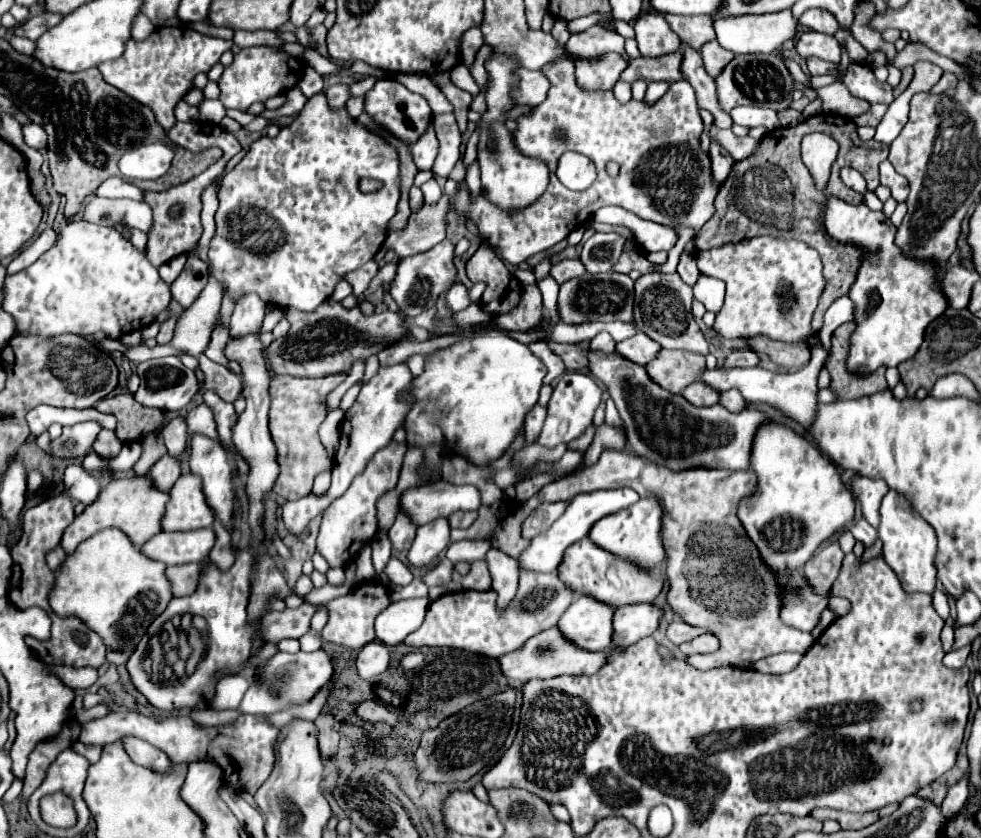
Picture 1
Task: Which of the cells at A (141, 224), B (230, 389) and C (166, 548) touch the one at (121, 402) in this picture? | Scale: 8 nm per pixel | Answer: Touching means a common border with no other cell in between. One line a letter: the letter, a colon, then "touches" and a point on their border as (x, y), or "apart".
A: apart
B: apart
C: apart

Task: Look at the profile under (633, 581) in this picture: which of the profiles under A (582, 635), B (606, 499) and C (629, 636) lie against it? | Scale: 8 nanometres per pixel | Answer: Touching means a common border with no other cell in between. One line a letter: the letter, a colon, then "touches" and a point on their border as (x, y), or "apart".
A: touches (597, 600)
B: touches (567, 548)
C: touches (633, 603)

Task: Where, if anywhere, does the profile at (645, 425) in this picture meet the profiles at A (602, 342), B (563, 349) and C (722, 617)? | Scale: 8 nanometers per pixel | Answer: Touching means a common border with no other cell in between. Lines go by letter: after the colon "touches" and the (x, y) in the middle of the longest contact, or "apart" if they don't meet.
A: touches (601, 352)
B: touches (587, 360)
C: touches (682, 469)

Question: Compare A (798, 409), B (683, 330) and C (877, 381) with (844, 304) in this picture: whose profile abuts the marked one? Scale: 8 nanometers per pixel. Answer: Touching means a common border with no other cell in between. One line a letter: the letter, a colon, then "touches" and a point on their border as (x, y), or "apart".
A: touches (824, 346)
B: apart
C: touches (832, 333)

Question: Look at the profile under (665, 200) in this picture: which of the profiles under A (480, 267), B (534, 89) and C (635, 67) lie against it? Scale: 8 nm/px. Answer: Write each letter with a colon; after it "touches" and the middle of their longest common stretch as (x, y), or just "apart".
A: touches (493, 248)
B: touches (549, 87)
C: touches (677, 81)

